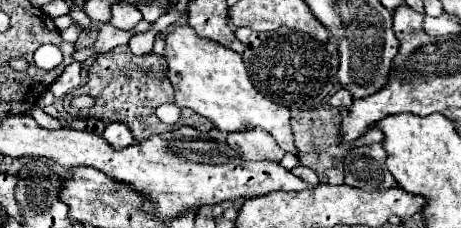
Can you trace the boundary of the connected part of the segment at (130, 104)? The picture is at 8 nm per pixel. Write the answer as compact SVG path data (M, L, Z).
M128 45L118 46L110 52L100 54L92 66L88 70L88 82L84 86L80 86L78 90L72 90L68 94L68 98L64 100L64 108L70 116L78 116L78 110L70 106L70 98L72 96L78 96L78 94L92 94L96 104L90 108L90 110L84 110L84 116L96 116L100 118L104 124L108 122L124 122L132 128L134 132L134 140L140 142L152 134L160 134L160 132L168 132L168 130L176 130L178 126L194 126L196 130L200 132L208 132L212 130L212 122L208 122L204 116L184 108L182 114L180 114L180 120L178 124L174 126L168 126L168 124L162 124L158 120L158 116L154 114L156 108L164 102L174 102L174 90L172 90L172 84L168 82L168 66L166 66L166 60L151 52L144 56L135 56Z

